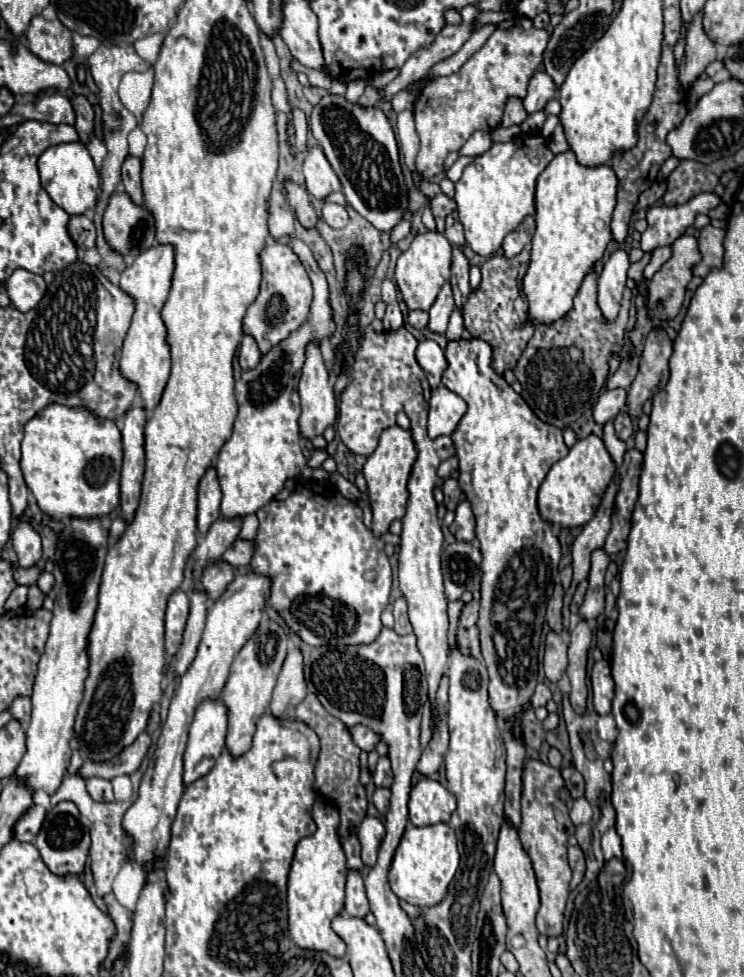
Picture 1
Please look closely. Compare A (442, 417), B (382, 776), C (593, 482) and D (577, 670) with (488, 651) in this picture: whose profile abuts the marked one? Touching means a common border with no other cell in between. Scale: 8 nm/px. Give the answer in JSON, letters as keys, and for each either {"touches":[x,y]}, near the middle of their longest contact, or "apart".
{"A":{"touches":[461,399]},"B":"apart","C":{"touches":[538,489]},"D":"apart"}

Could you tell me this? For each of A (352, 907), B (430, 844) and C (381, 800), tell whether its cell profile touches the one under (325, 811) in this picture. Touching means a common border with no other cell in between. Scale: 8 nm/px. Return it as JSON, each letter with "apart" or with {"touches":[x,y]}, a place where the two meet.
{"A":{"touches":[344,889]},"B":"apart","C":"apart"}

